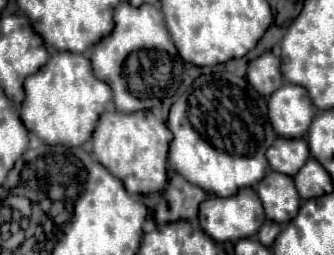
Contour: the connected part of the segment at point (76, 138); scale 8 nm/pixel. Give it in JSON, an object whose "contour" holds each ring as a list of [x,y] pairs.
{"contour":[[[55,52],[39,72],[25,78],[25,100],[21,120],[27,130],[35,132],[47,144],[81,146],[93,134],[97,118],[107,108],[111,90],[93,76],[91,60],[83,54]]]}

